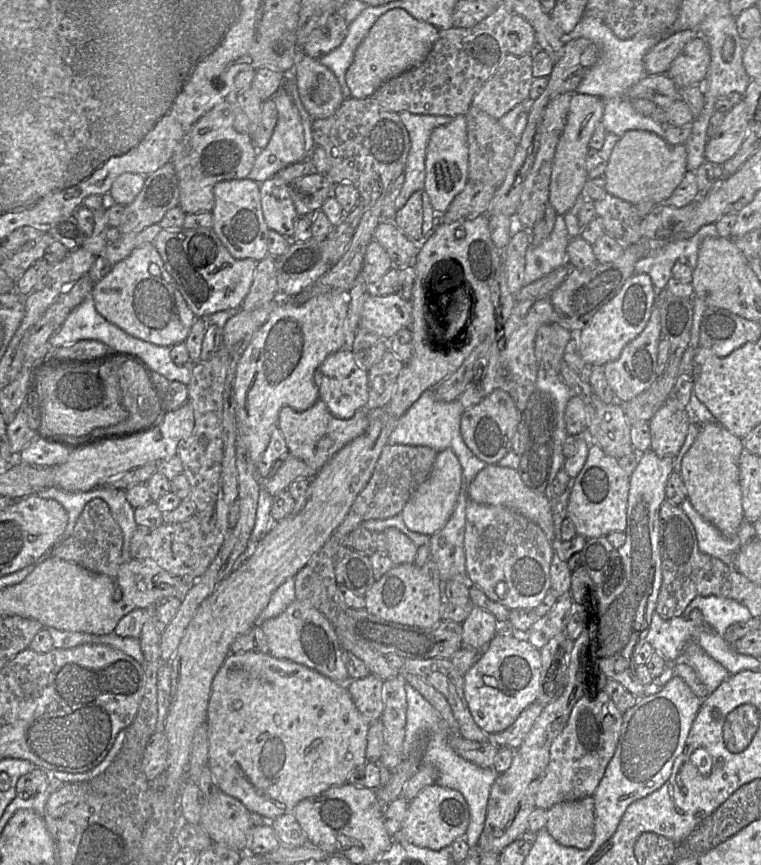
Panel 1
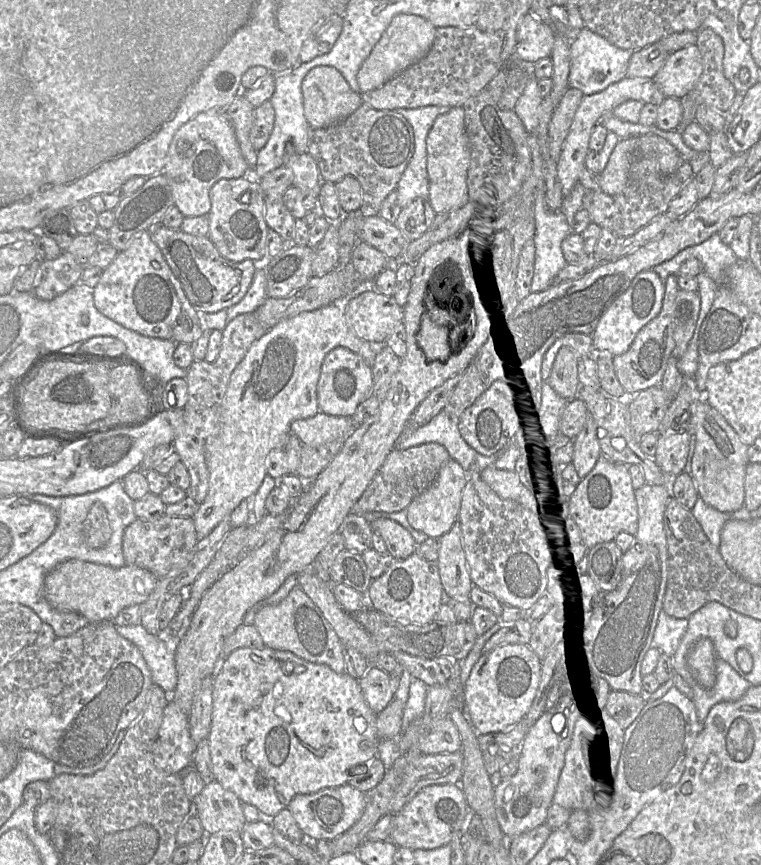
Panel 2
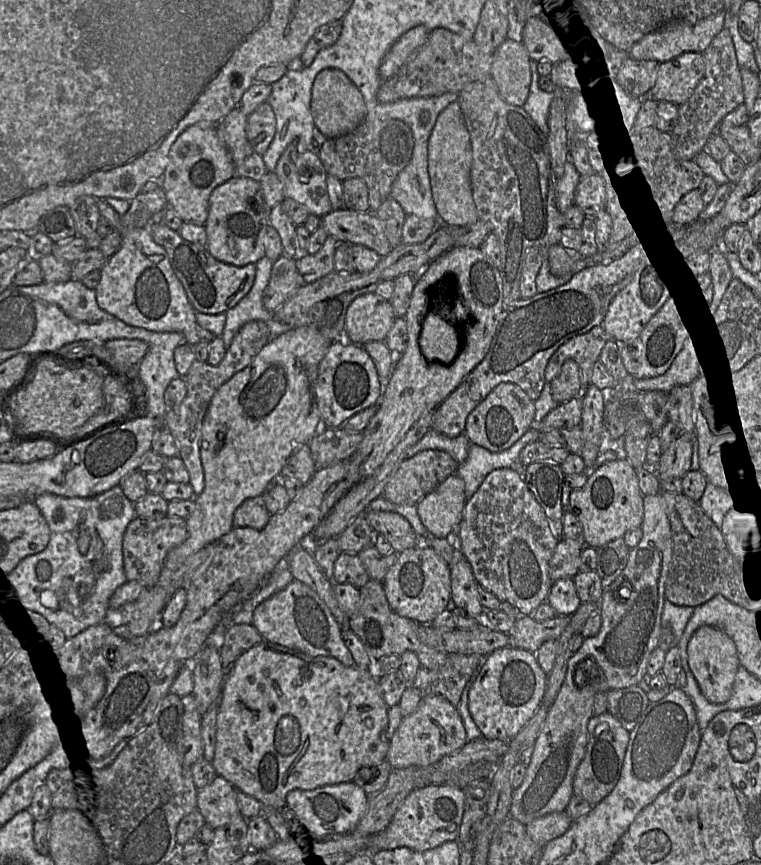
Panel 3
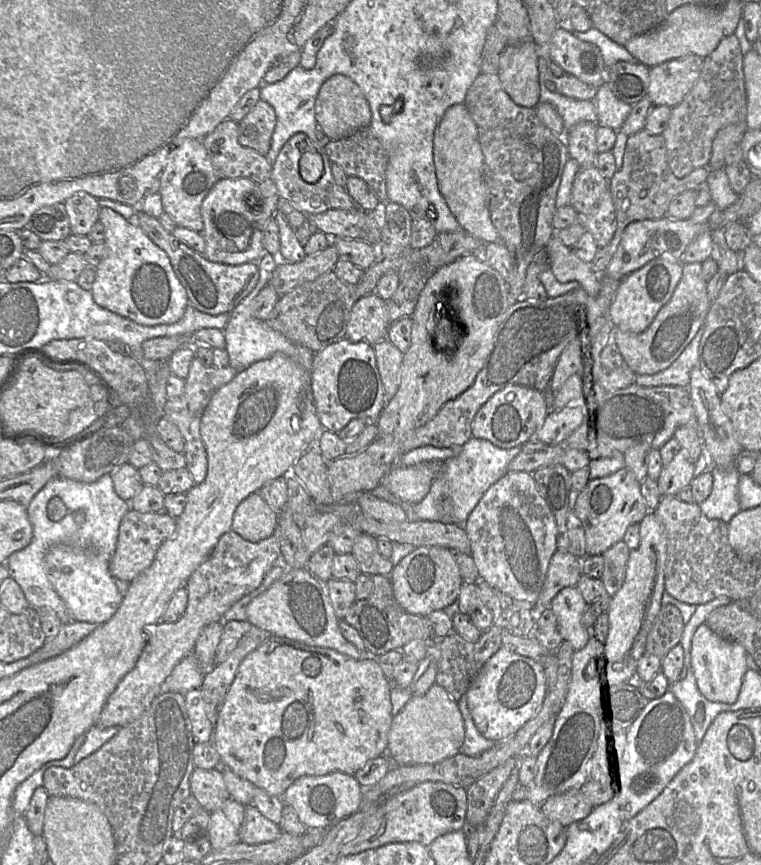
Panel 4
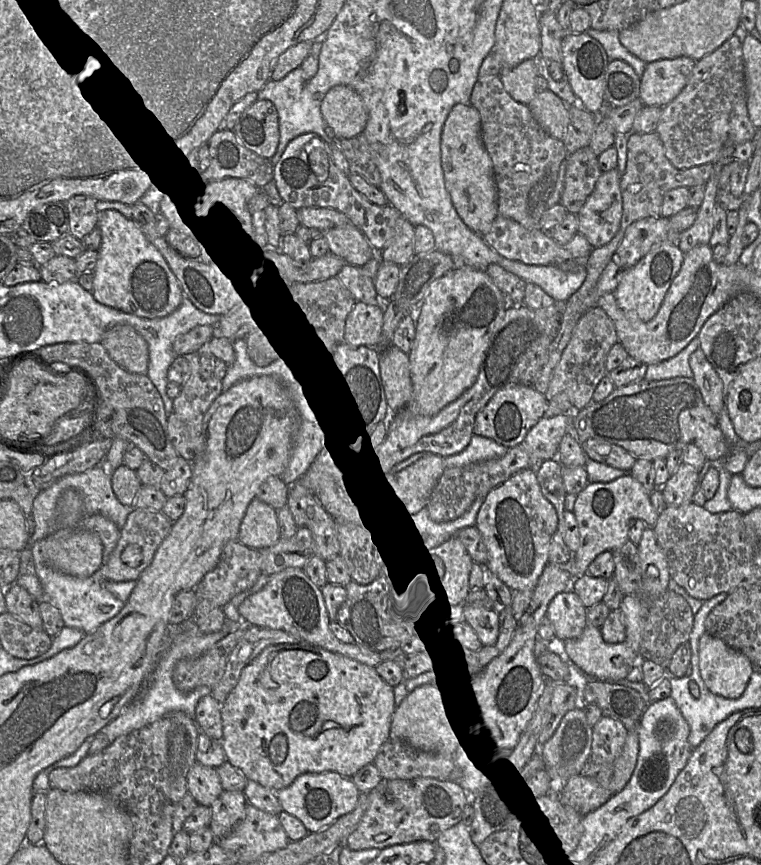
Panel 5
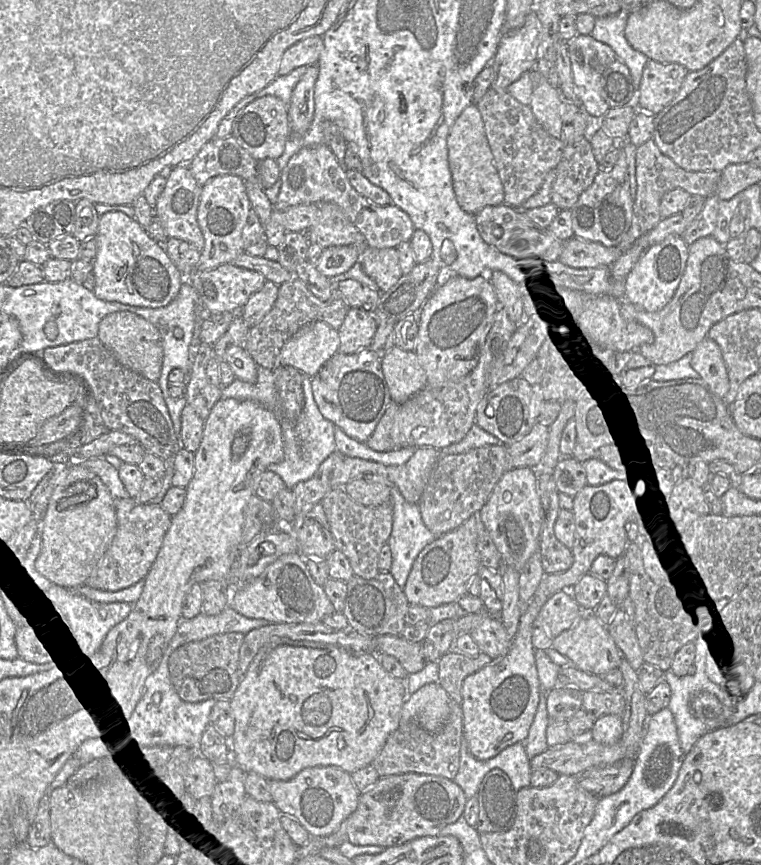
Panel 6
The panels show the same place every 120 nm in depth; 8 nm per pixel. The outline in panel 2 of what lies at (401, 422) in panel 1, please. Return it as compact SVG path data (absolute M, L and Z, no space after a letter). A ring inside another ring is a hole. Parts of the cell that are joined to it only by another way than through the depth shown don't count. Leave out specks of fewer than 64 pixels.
M444 410L423 426L407 426L395 448L408 449L427 443L442 445L451 459L459 463L467 473L472 472L477 452L461 436L459 420L452 419Z

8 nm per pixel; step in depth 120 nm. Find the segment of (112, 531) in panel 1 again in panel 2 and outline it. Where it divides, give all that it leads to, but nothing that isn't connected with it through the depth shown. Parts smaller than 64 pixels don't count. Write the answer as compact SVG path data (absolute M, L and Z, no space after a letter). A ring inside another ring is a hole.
M95 502L83 523L84 543L91 549L103 548L110 540L112 530L107 512L101 502Z

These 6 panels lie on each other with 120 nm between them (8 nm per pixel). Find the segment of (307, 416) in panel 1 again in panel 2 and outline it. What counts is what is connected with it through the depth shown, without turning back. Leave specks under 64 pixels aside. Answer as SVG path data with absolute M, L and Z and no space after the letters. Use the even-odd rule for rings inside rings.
M319 411L315 416L296 420L291 423L291 434L295 435L303 446L316 447L337 439L345 439L345 437L353 430L354 423L352 417L330 416Z

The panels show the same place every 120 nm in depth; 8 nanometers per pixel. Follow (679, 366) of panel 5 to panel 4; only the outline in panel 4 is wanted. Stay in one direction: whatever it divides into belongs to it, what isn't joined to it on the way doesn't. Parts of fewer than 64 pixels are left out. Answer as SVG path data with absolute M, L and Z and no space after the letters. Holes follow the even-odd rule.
M705 323L681 355L668 368L651 375L637 375L635 383L643 387L688 387L691 380L691 371L699 365L699 347L704 331Z

